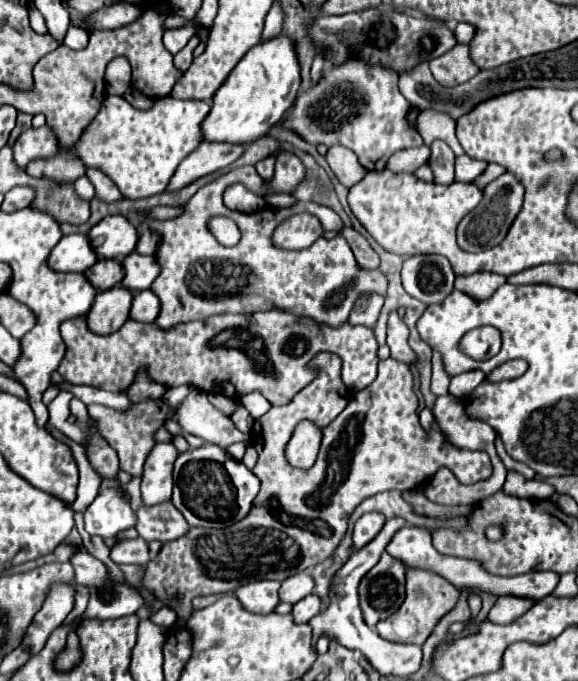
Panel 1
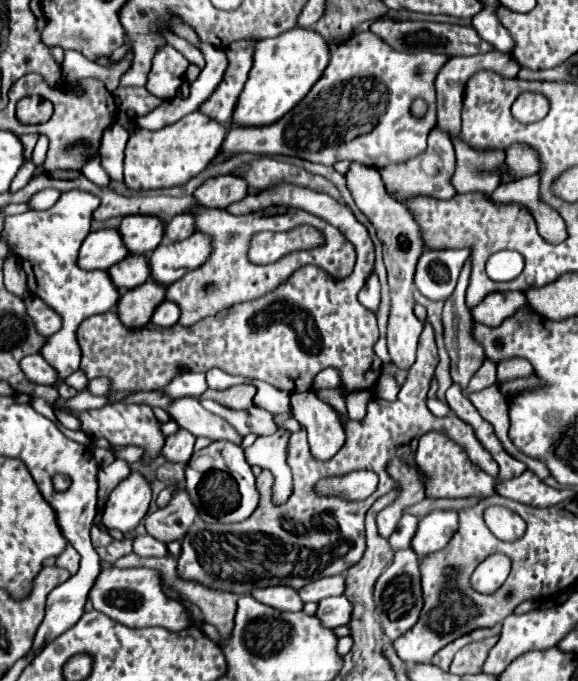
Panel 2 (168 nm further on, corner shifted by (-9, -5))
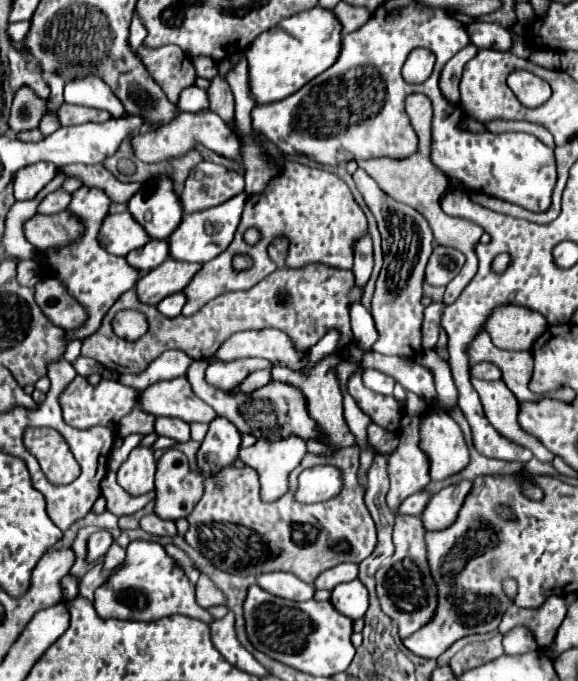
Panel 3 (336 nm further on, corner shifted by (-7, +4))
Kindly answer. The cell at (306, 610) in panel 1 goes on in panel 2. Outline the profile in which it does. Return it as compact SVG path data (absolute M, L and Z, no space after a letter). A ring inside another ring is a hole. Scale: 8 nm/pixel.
M345 596L325 598L319 602L319 610L317 610L317 616L321 618L323 626L327 626L327 628L337 628L337 626L349 624L351 614L353 614L353 604L349 604L349 600Z

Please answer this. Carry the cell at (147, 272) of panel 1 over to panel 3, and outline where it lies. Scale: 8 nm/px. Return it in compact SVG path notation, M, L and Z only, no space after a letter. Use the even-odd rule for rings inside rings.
M239 193L233 199L211 207L207 211L199 211L195 215L185 215L179 223L179 227L171 233L169 237L169 257L175 261L185 261L185 263L207 263L213 257L217 257L223 249L227 249L227 245L233 239L233 233L239 225L239 215L243 211L243 205L247 201L247 193Z

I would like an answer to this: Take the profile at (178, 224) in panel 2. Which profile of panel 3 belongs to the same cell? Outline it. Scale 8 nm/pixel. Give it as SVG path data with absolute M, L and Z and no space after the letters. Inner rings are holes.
M201 161L185 181L185 189L181 193L183 211L195 213L215 207L241 193L243 187L243 175L239 175L237 171L209 161Z

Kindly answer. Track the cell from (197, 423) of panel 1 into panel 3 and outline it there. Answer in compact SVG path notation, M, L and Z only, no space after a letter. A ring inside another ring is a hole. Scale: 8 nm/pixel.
M187 377L157 381L139 395L143 411L157 417L179 417L187 423L211 423L217 413L193 391Z

